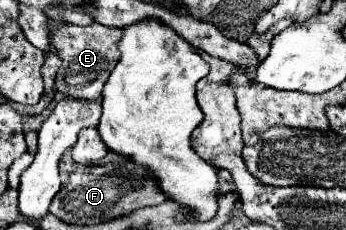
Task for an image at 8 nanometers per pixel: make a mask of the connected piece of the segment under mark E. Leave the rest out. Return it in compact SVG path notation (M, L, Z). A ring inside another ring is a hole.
M95 23L91 27L63 25L63 27L55 29L51 39L63 59L63 65L55 77L57 91L67 97L73 97L73 99L85 99L85 101L101 99L103 83L107 81L109 73L113 71L113 65L119 59L119 51L117 51L115 43L121 39L121 29L105 27L99 23Z

